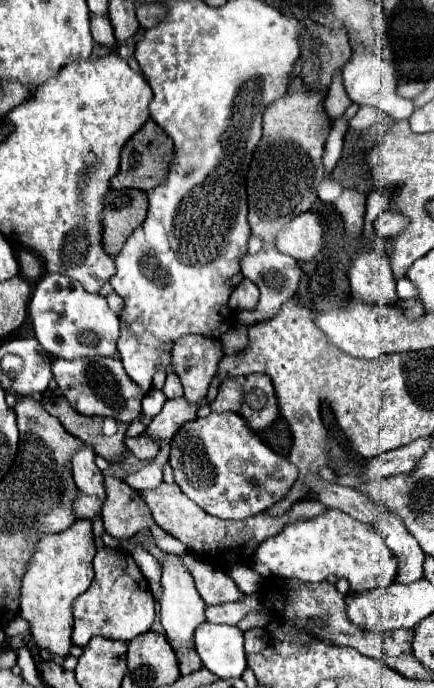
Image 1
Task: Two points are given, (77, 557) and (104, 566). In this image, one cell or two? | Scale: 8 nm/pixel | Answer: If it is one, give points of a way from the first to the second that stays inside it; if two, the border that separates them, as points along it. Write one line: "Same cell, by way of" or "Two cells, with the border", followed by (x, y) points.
Two cells, with the border (72, 639), (72, 629), (74, 626), (72, 605), (75, 598), (86, 592), (92, 584), (94, 578), (93, 560), (98, 547)

